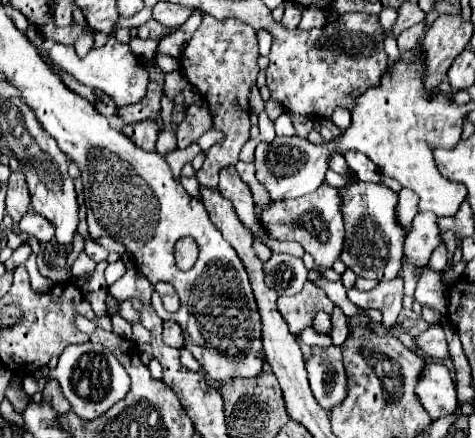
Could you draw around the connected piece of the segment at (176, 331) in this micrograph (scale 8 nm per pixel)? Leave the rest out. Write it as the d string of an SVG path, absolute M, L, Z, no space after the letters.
M164 322L162 340L164 340L166 346L182 348L182 330L180 330L180 326L176 322Z

